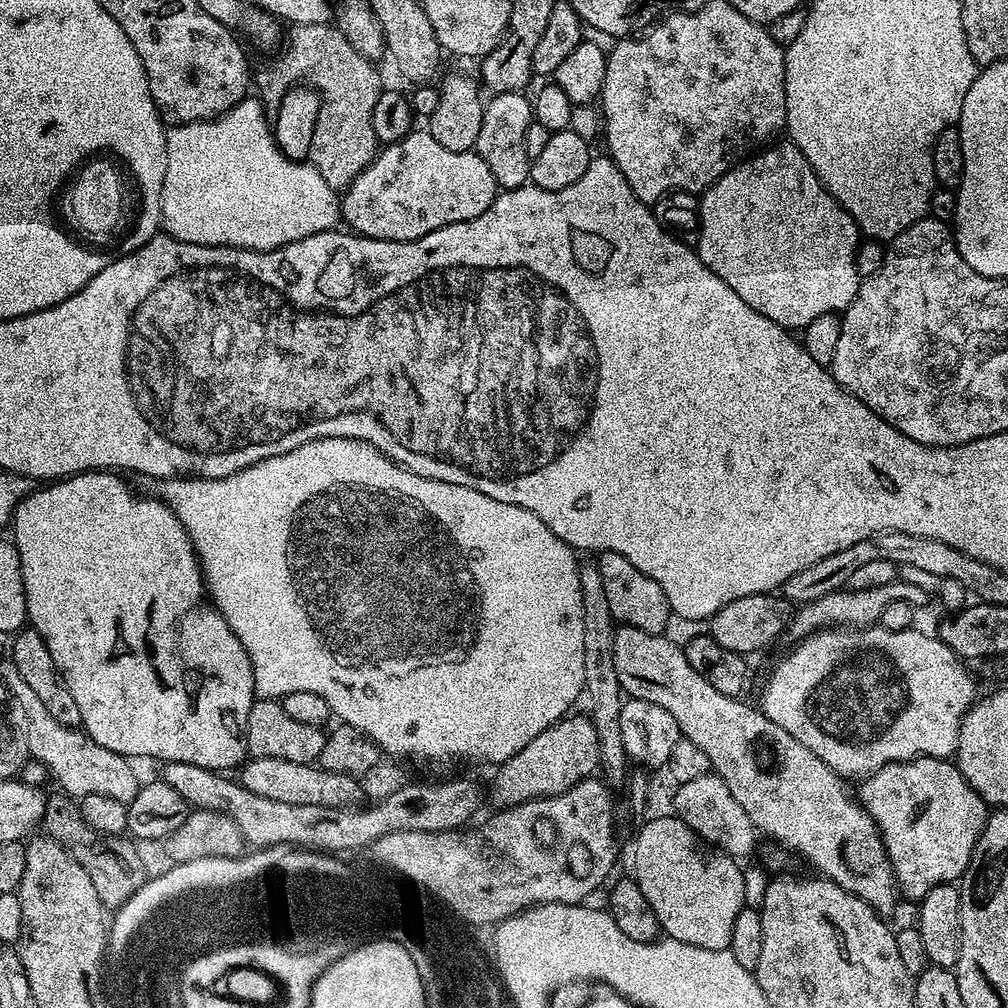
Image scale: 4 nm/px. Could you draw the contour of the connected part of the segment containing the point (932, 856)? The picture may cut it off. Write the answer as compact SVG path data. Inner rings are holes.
M919 756L913 760L894 762L882 766L876 772L859 781L860 804L874 818L880 836L884 839L886 854L892 863L899 891L912 902L918 902L934 886L959 881L970 866L974 846L982 834L990 815L989 805L976 793L974 786L962 778L959 768L951 759L939 760L933 756Z

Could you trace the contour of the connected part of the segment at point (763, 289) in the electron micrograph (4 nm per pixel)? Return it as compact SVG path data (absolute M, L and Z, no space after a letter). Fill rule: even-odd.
M791 142L783 143L773 143L747 158L741 159L733 164L732 169L722 178L718 178L711 186L704 189L699 197L700 234L694 241L694 247L700 256L700 261L711 272L718 274L718 278L722 278L722 282L726 282L726 286L730 286L730 290L734 290L734 294L738 294L738 298L742 298L742 302L746 302L746 306L750 306L750 310L758 310L758 314L770 318L770 322L774 322L783 328L802 330L810 322L814 322L814 318L843 313L844 309L850 306L850 302L854 302L862 279L860 266L856 262L856 253L860 251L862 243L862 233L848 211L825 190L824 183L814 174L810 162L806 162L802 150L798 150L796 145Z

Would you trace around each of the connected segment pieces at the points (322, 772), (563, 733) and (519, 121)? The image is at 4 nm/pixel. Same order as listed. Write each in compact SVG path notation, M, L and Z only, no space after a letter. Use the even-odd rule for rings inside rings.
M251 757L240 765L238 779L250 794L259 794L261 798L271 798L274 802L290 802L290 806L351 808L359 805L364 796L364 788L360 785L363 783L357 777L331 772L316 764L286 762L286 758Z
M569 714L556 724L551 724L534 742L495 769L496 785L492 800L496 806L511 806L543 796L557 796L570 790L580 780L589 779L592 771L600 768L600 743L598 734L587 715Z
M498 92L484 105L482 130L478 130L475 153L494 174L501 189L523 188L532 175L532 162L526 154L526 130L534 123L531 99L524 92Z

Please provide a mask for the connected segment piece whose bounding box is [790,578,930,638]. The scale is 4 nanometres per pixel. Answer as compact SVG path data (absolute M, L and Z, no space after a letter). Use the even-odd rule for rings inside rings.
M898 578L893 584L878 586L870 590L854 590L848 588L839 592L831 592L809 604L799 605L795 609L790 621L790 632L796 638L811 636L814 632L821 632L823 628L870 628L879 625L882 610L890 606L895 600L911 601L913 605L920 606L924 599L928 600L930 593L923 588L912 585L910 582Z

